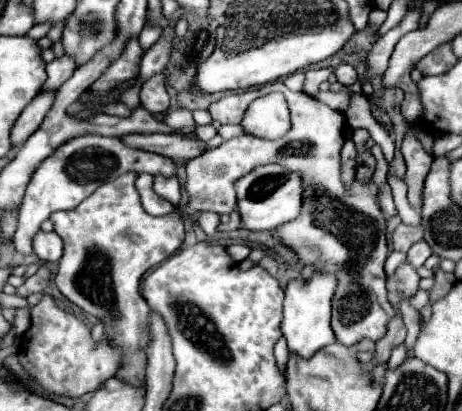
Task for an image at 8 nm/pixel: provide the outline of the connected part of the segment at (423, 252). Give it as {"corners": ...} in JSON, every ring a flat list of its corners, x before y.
{"corners":[[418,240,418,242,414,242,414,244,410,246,410,250,408,250,408,262,410,262,414,268,420,268,430,254,432,254,430,246,428,246,424,240]]}

